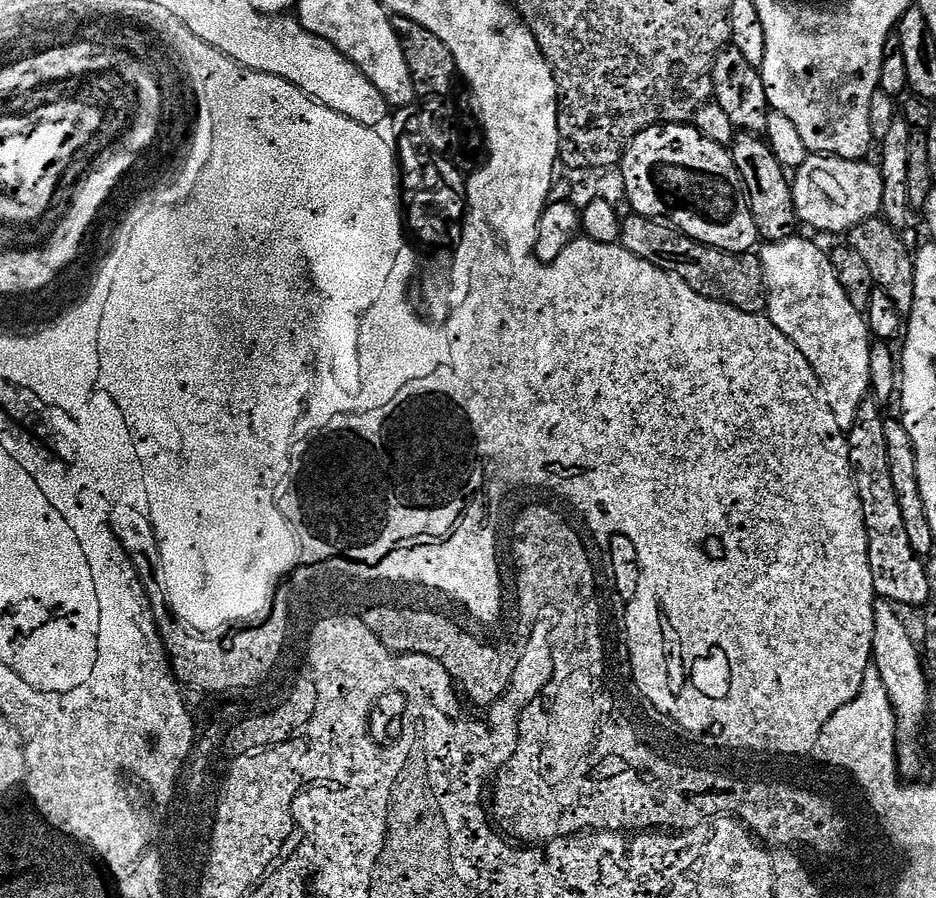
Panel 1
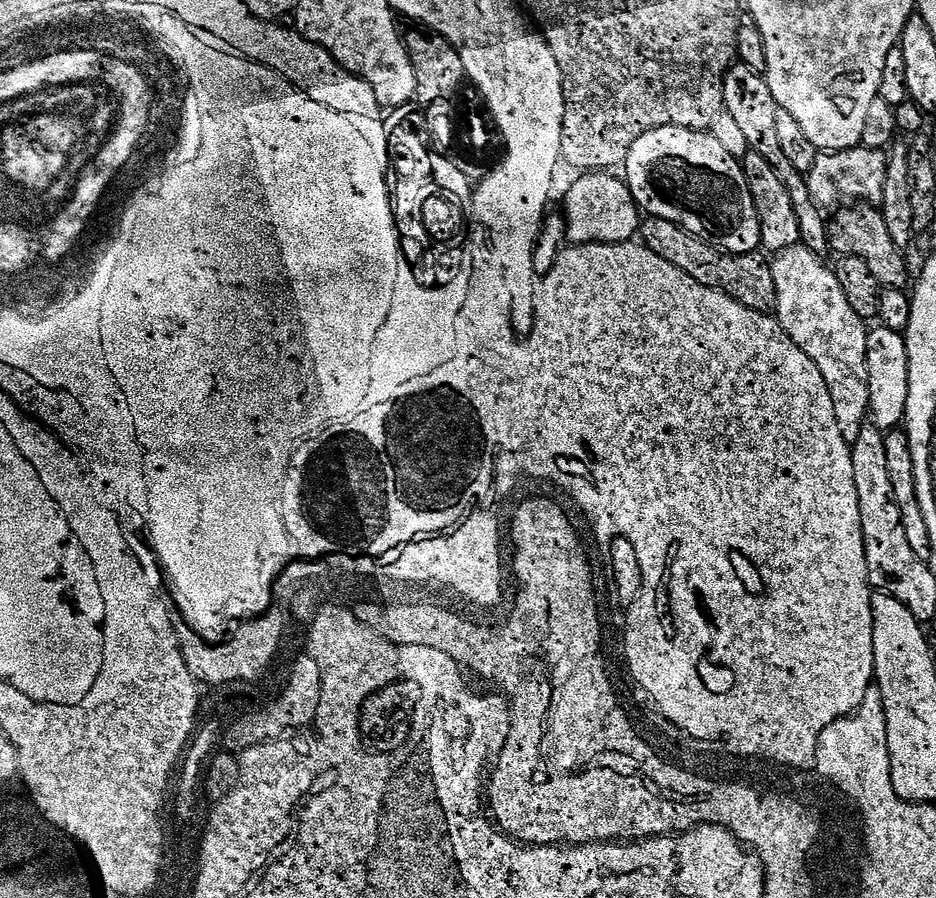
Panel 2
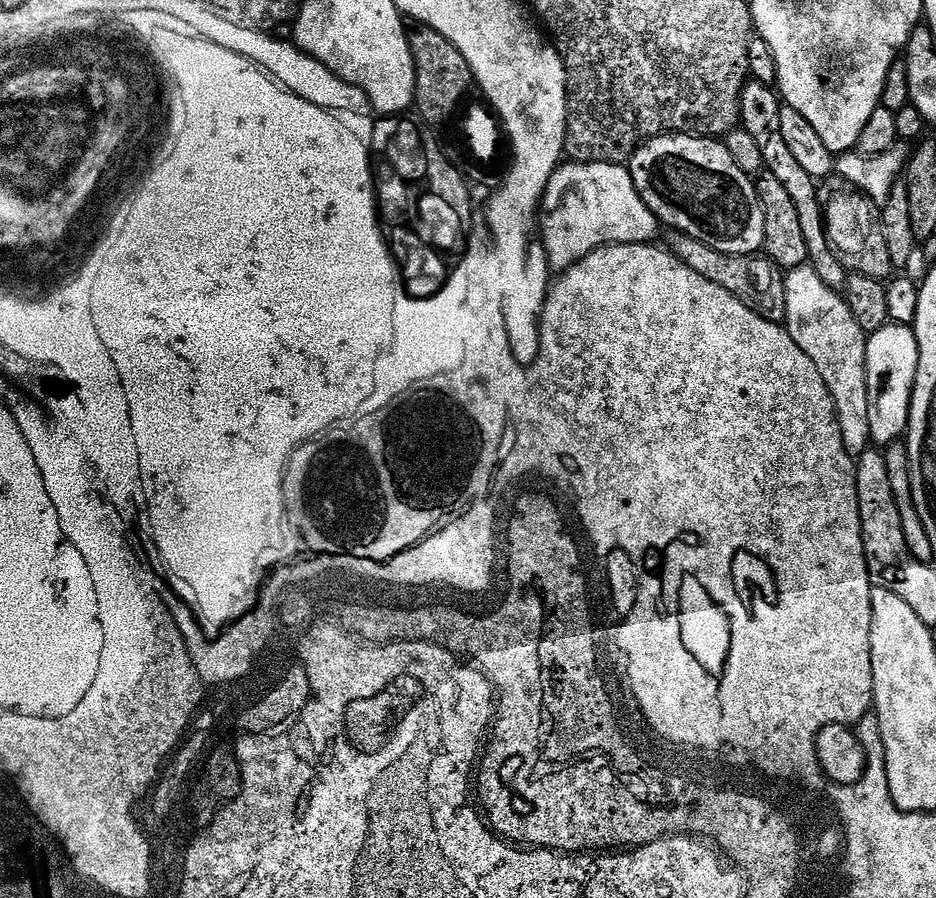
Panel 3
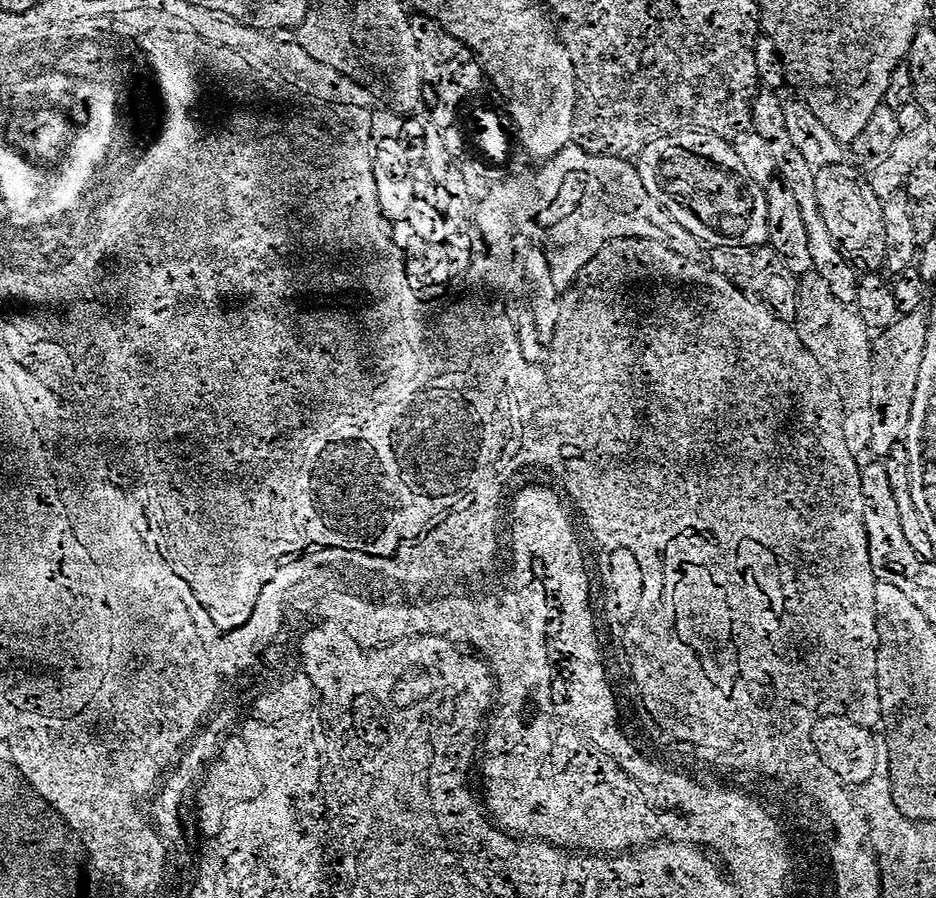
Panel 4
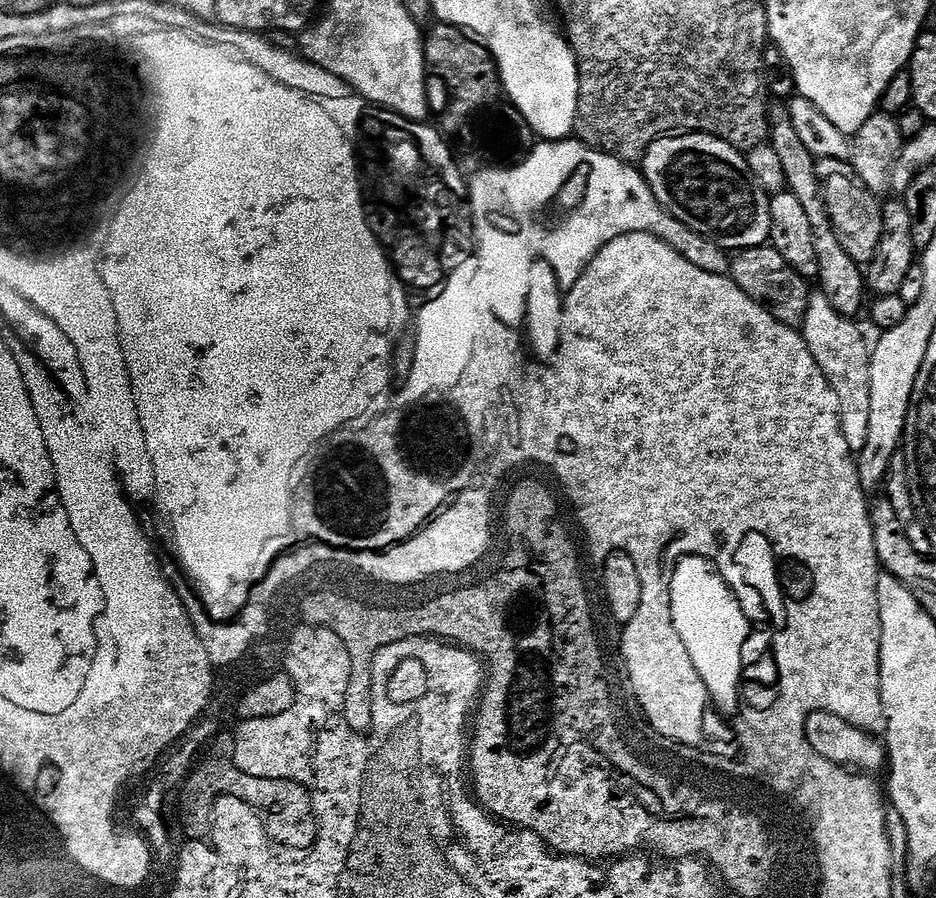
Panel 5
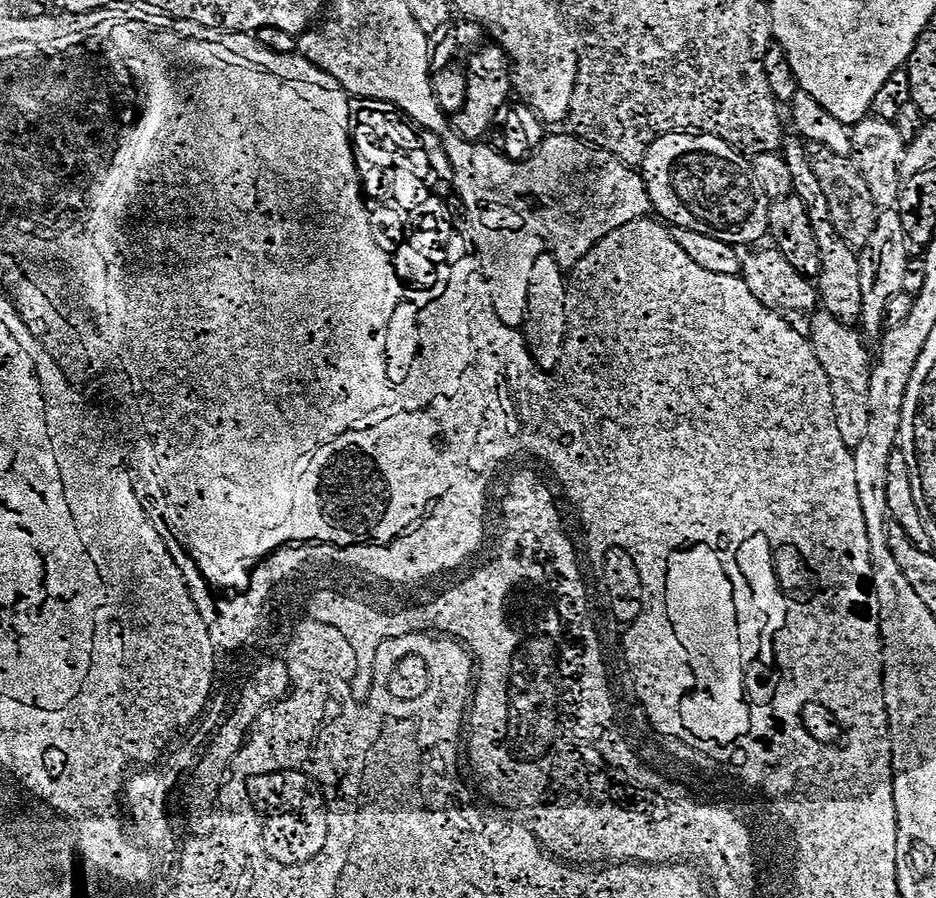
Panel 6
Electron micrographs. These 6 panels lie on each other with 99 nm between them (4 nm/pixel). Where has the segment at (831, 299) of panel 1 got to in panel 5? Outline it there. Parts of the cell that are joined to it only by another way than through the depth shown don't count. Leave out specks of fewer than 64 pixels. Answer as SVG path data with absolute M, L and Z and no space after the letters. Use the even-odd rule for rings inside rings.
M812 294L808 298L806 318L802 335L808 344L814 362L828 380L828 386L838 394L840 403L840 425L848 443L849 453L859 454L866 446L866 434L870 434L870 366L872 348L870 340L864 337L855 319L838 314L823 294Z

